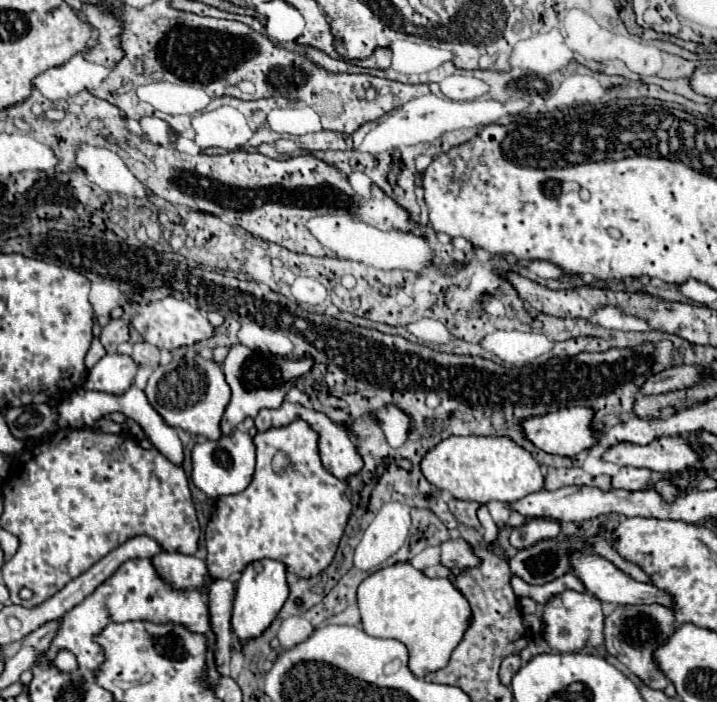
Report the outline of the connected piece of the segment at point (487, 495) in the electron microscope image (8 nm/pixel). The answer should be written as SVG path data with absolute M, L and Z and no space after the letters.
M449 437L425 455L421 461L421 471L437 489L449 491L457 499L475 501L481 505L489 501L511 503L529 493L541 491L545 485L541 465L511 437Z

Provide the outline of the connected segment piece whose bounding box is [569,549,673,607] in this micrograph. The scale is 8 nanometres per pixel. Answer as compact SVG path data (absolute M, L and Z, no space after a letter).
M569 551L569 563L573 565L573 573L581 579L581 583L585 585L585 589L595 595L599 601L603 603L611 603L611 605L629 605L629 603L661 603L665 607L673 607L671 597L667 593L661 593L657 587L653 587L651 583L641 583L631 579L629 575L625 575L621 569L617 569L611 561L599 557L599 555L591 555L591 553L581 553L581 551Z

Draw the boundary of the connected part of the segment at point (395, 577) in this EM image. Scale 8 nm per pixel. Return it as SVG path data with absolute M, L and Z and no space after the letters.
M399 561L395 565L383 567L381 571L369 575L357 589L357 605L361 613L363 631L373 637L393 637L405 643L409 651L409 669L417 679L423 679L427 673L443 669L449 663L451 651L461 643L465 629L471 621L471 607L465 595L453 585L451 579L429 579L409 561Z

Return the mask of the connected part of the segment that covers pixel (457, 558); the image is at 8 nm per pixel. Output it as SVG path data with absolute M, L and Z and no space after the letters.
M449 539L445 543L441 543L441 563L449 565L449 569L453 567L477 567L481 563L481 559L475 555L473 547L465 541L465 539Z

